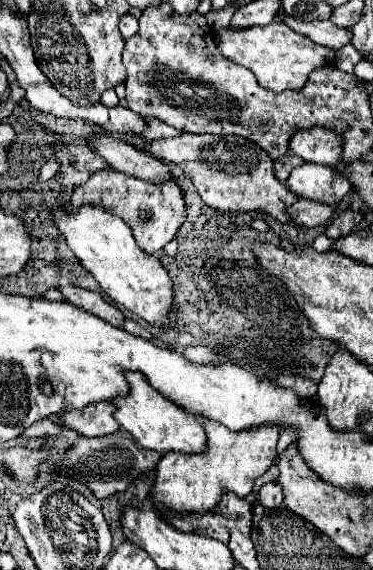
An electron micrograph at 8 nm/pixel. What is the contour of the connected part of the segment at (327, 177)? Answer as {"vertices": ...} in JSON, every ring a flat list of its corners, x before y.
{"vertices":[[303,163,291,171,287,187,299,197,337,205,349,193,351,183,333,167]]}

